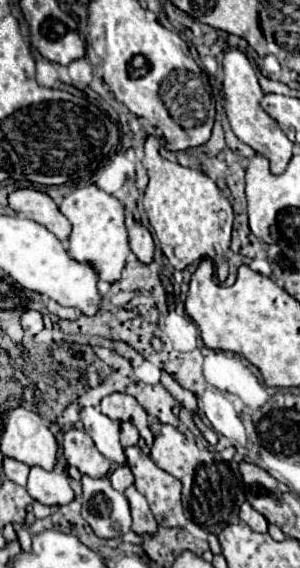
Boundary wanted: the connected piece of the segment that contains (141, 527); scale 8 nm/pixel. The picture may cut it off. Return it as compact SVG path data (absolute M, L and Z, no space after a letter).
M129 486L129 488L125 490L125 496L127 496L127 500L129 500L131 516L133 516L133 526L131 526L131 530L133 530L135 534L139 534L139 536L145 536L145 534L153 536L153 534L157 534L157 522L155 522L151 510L149 510L147 500L135 490L135 486Z

